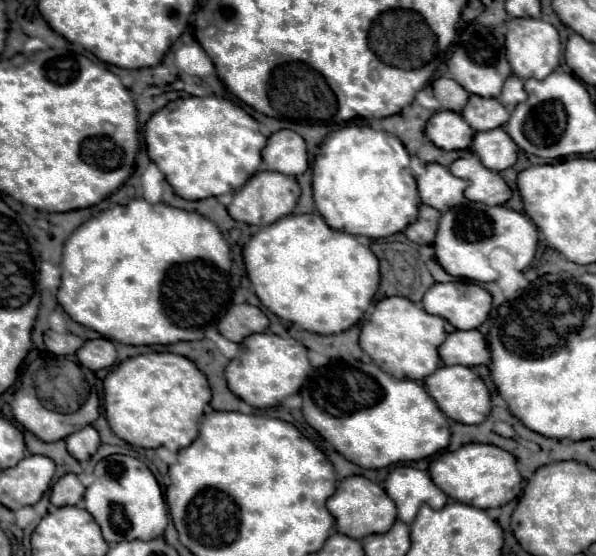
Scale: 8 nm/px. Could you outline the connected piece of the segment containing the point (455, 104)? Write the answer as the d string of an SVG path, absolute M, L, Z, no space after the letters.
M440 77L432 83L434 89L434 97L438 99L438 103L442 105L442 109L450 109L460 113L466 103L468 103L468 91L464 87L460 87L458 83L454 83L454 79L448 77Z

